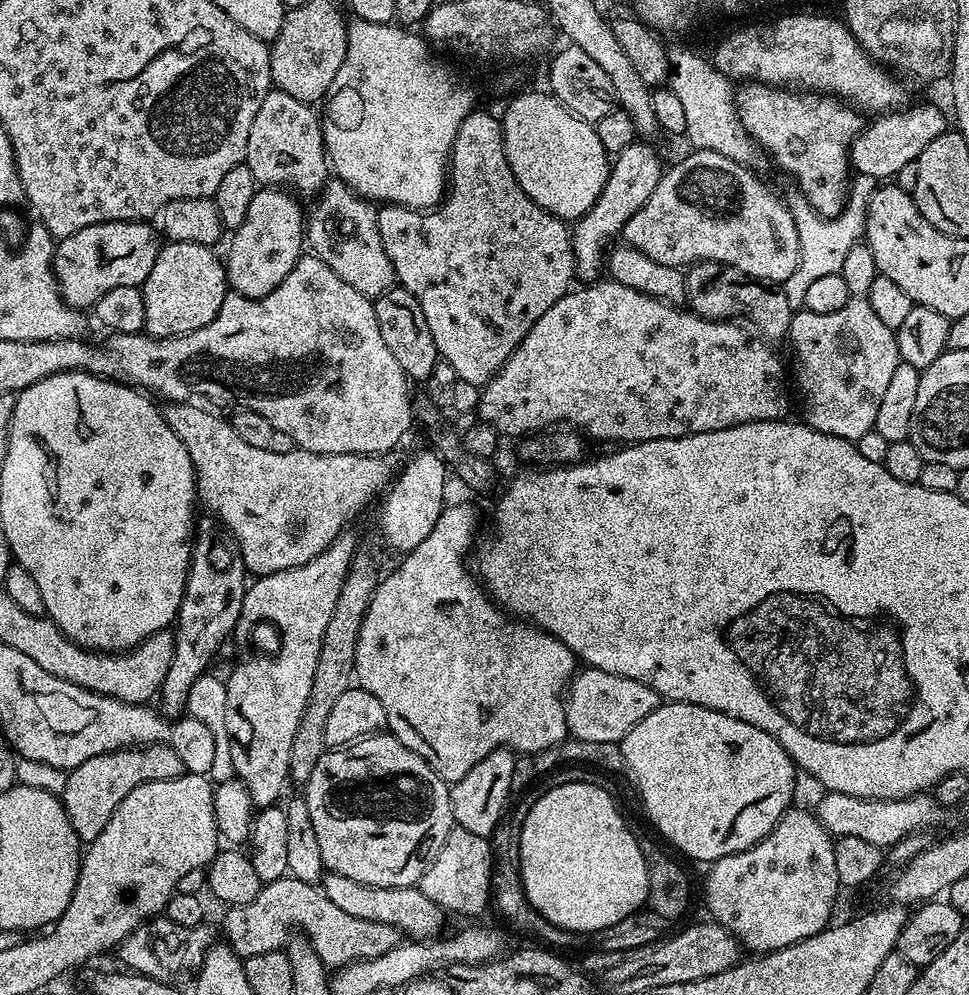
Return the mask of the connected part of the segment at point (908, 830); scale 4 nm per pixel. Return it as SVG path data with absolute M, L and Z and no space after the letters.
M829 791L823 795L818 815L820 825L827 832L836 838L866 838L866 842L874 842L874 846L885 850L891 849L902 838L927 833L931 824L940 824L944 820L945 809L937 804L931 794L907 796L901 800L863 800L861 796Z

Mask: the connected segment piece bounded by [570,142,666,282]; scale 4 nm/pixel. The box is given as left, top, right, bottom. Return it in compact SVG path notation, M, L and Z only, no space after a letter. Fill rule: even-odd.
M637 142L626 146L626 150L615 153L608 169L606 186L602 190L598 202L594 202L594 206L590 206L590 210L586 215L581 216L570 228L574 262L576 263L576 276L579 279L584 279L581 281L595 282L601 279L606 268L606 257L614 244L612 239L615 236L617 239L623 233L626 222L630 222L630 218L634 218L634 214L638 214L638 210L642 210L642 206L646 206L657 195L658 189L656 187L660 184L660 176L662 180L665 172L665 165L660 165L660 156L656 153L656 148L652 145L652 142Z

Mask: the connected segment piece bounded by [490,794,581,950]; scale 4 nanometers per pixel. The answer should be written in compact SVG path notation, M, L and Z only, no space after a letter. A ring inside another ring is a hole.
M524 794L510 812L510 819L507 823L502 822L490 837L492 845L492 890L491 899L494 901L494 908L500 911L500 916L516 932L521 932L524 936L537 936L537 941L547 942L553 949L576 948L580 944L581 937L571 932L564 931L563 928L555 928L548 919L542 915L537 908L526 898L524 883L520 877L520 825L523 824L526 814L530 814L530 806L534 806L536 796ZM512 816L512 821L511 820ZM544 940L549 940L544 941ZM552 944L553 945L552 945Z

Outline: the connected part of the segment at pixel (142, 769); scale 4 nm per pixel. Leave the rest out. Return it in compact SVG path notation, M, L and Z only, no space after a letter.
M145 744L130 748L120 748L117 752L98 754L94 758L86 758L82 766L71 769L66 778L66 786L62 793L64 809L70 818L70 826L74 826L74 834L82 842L91 842L102 834L106 822L110 822L110 814L118 810L118 802L134 790L134 786L142 786L146 782L158 782L166 778L178 778L185 775L184 763L174 750L165 744Z

